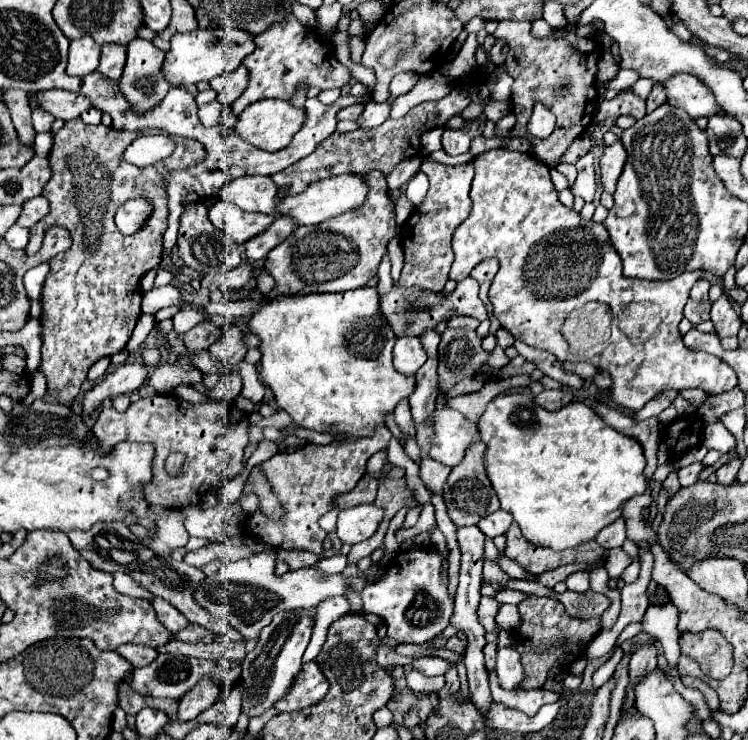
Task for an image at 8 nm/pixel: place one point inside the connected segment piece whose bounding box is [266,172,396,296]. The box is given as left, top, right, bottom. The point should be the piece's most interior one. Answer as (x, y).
(341, 254)

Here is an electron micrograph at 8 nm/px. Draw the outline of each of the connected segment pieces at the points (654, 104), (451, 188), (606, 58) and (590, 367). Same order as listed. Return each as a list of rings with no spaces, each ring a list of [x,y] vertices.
[[[654,84],[650,96],[646,98],[646,110],[652,112],[654,108],[658,108],[664,102],[666,102],[666,88],[662,88],[662,84]]]
[[[426,158],[422,162],[422,172],[430,180],[430,190],[424,202],[412,212],[412,216],[408,218],[408,222],[402,224],[400,230],[400,246],[404,250],[404,268],[400,274],[400,284],[442,292],[454,260],[452,246],[450,246],[452,234],[456,226],[462,224],[471,211],[472,202],[468,192],[475,171],[472,164],[444,166],[432,158]]]
[[[606,50],[606,52],[600,56],[600,60],[598,60],[598,80],[606,82],[606,80],[614,78],[616,72],[618,72],[618,64],[614,62],[612,54]]]
[[[562,362],[562,368],[564,368],[564,370],[568,370],[568,372],[578,374],[578,376],[580,376],[580,378],[584,378],[584,380],[590,380],[590,378],[598,372],[598,368],[596,368],[594,364],[588,364],[588,362],[580,362],[580,364]]]

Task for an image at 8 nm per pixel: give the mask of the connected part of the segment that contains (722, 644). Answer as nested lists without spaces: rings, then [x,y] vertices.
[[[716,630],[704,632],[680,632],[680,650],[692,656],[704,674],[714,680],[722,680],[732,670],[732,646]]]

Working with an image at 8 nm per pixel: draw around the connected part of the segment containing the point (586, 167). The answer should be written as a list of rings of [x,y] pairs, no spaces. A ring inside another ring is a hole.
[[[588,152],[584,158],[580,158],[576,162],[576,168],[578,168],[578,178],[570,186],[570,190],[572,190],[574,196],[582,196],[586,202],[592,202],[594,192],[596,192],[596,176],[592,152]]]

